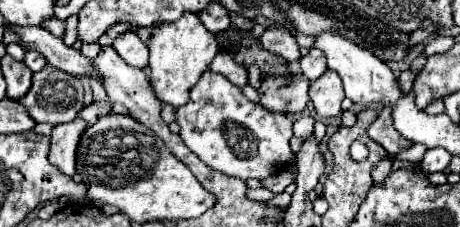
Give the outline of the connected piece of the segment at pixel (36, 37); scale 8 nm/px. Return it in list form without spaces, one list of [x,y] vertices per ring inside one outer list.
[[[16,26],[16,30],[22,36],[22,46],[26,50],[40,52],[48,60],[48,64],[56,66],[58,70],[64,70],[72,76],[90,74],[98,78],[98,72],[92,68],[92,60],[84,58],[78,50],[66,46],[62,38],[56,38],[42,26],[26,26],[26,28]]]

